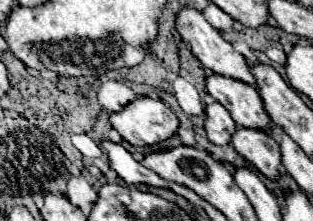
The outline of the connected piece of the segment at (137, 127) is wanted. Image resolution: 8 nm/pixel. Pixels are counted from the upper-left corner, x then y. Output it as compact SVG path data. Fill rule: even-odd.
M140 97L120 113L112 113L112 127L134 147L144 149L172 139L178 131L178 117L162 101Z

